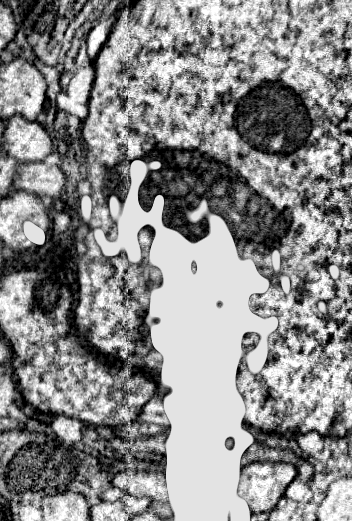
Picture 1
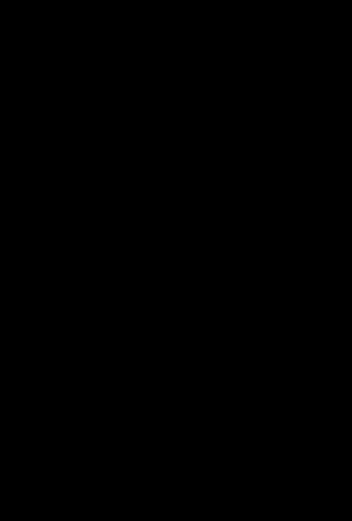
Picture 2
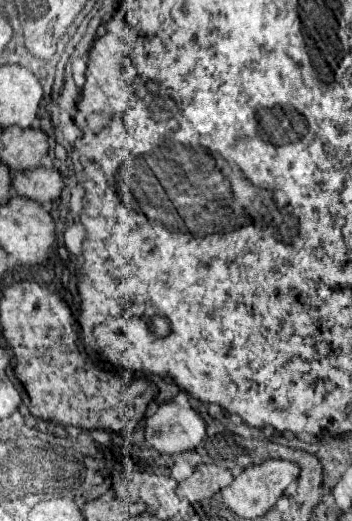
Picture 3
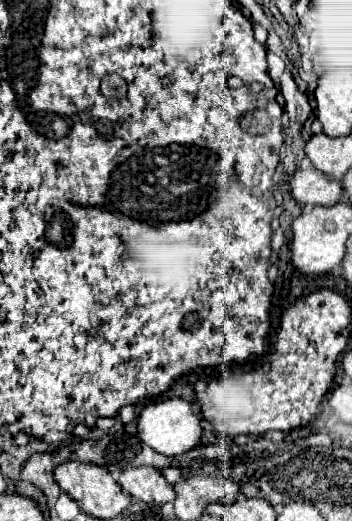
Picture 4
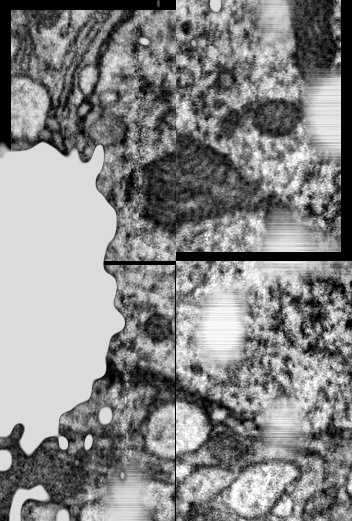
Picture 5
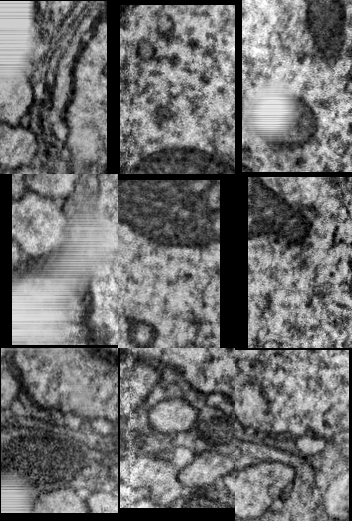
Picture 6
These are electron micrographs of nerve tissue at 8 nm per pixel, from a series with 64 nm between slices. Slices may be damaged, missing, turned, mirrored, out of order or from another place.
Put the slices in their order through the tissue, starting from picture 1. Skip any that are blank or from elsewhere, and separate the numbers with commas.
1, 6, 3, 5, 4

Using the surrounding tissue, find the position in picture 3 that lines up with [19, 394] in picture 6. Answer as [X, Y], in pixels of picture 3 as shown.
[19, 403]

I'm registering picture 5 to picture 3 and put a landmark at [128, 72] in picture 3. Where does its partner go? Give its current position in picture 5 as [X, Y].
[139, 82]

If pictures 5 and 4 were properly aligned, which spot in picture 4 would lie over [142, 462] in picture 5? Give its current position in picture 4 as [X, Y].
[207, 458]

